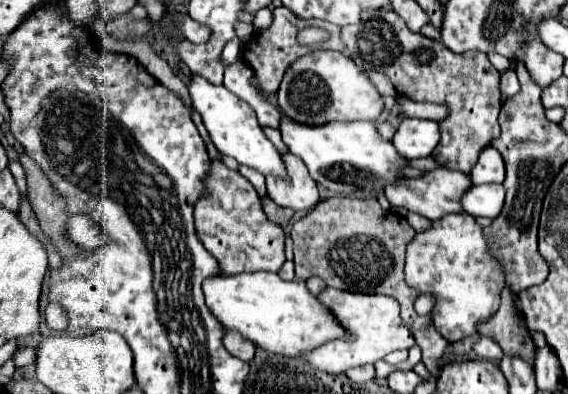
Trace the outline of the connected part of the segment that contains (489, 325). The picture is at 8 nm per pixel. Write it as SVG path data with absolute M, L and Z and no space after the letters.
M504 288L500 310L488 322L482 322L478 332L498 340L498 344L506 354L524 354L524 358L528 358L530 362L534 360L536 346L532 338L518 326L518 308L512 302L510 290Z

